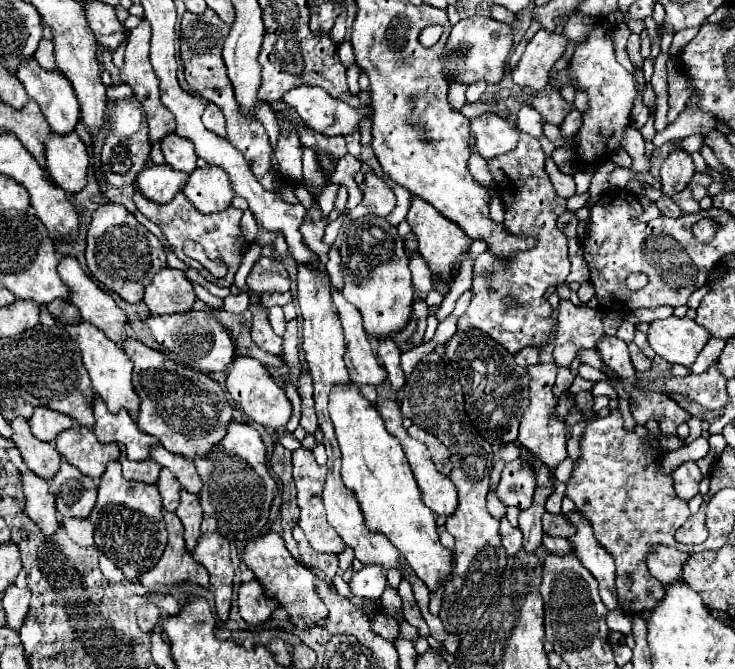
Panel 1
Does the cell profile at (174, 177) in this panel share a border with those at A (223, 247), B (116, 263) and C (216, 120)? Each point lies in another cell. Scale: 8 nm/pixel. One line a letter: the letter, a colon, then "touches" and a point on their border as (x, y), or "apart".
A: touches (155, 201)
B: apart
C: apart

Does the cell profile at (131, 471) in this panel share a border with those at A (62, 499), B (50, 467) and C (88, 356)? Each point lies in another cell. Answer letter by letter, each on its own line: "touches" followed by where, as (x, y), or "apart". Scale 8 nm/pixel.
A: apart
B: apart
C: apart

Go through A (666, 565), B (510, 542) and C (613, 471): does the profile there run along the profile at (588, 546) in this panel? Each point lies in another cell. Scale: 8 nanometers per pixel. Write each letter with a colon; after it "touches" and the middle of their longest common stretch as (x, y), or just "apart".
A: apart
B: apart
C: touches (593, 533)

